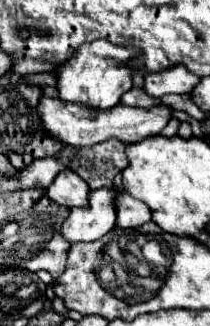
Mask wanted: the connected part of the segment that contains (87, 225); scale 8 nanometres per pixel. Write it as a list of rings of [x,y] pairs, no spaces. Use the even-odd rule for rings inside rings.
[[[115,186],[97,188],[91,192],[89,204],[83,208],[71,208],[61,234],[69,242],[93,242],[103,238],[115,226]]]

